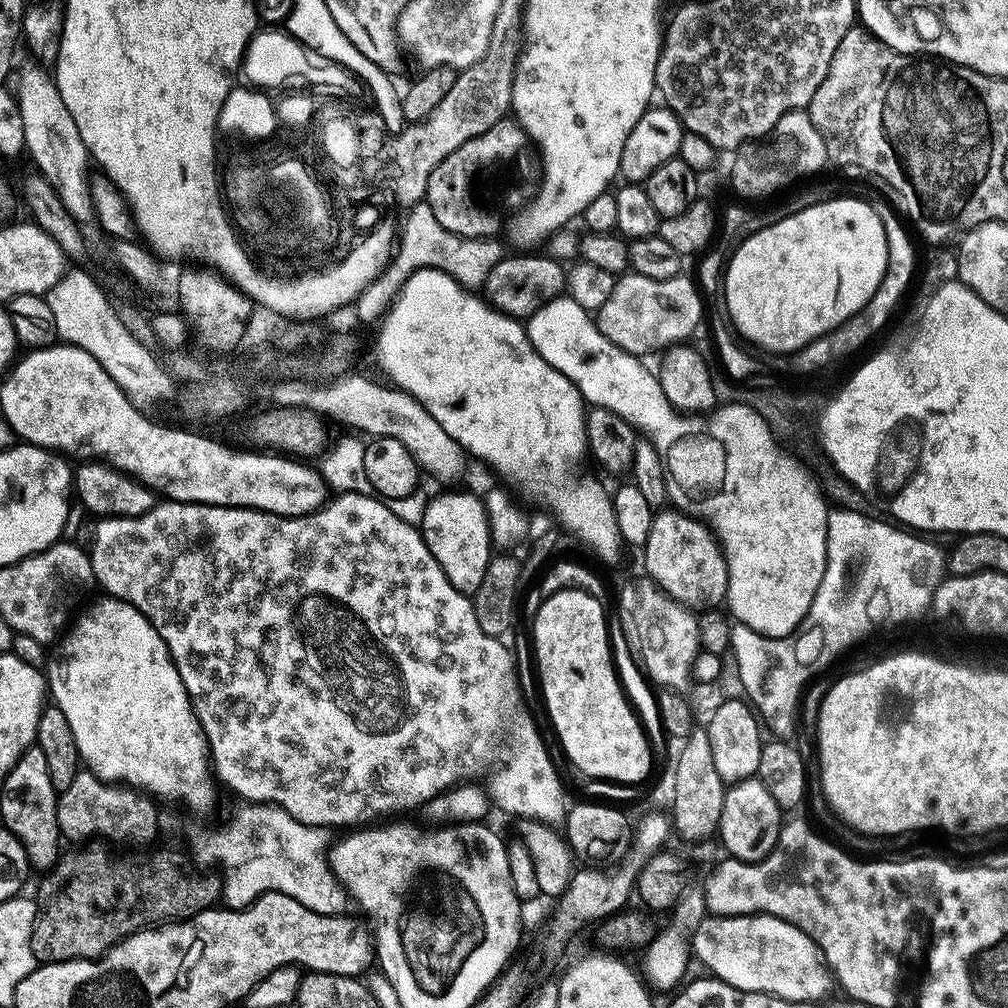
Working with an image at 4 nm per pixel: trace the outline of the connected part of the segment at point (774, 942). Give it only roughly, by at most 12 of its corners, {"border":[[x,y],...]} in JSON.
{"border":[[777,916],[691,929],[715,979],[811,1005],[830,976],[816,944]]}

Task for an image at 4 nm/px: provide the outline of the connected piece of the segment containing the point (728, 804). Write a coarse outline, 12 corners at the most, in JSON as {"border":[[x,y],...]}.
{"border":[[758,778],[724,793],[718,837],[731,859],[776,849],[782,809]]}

